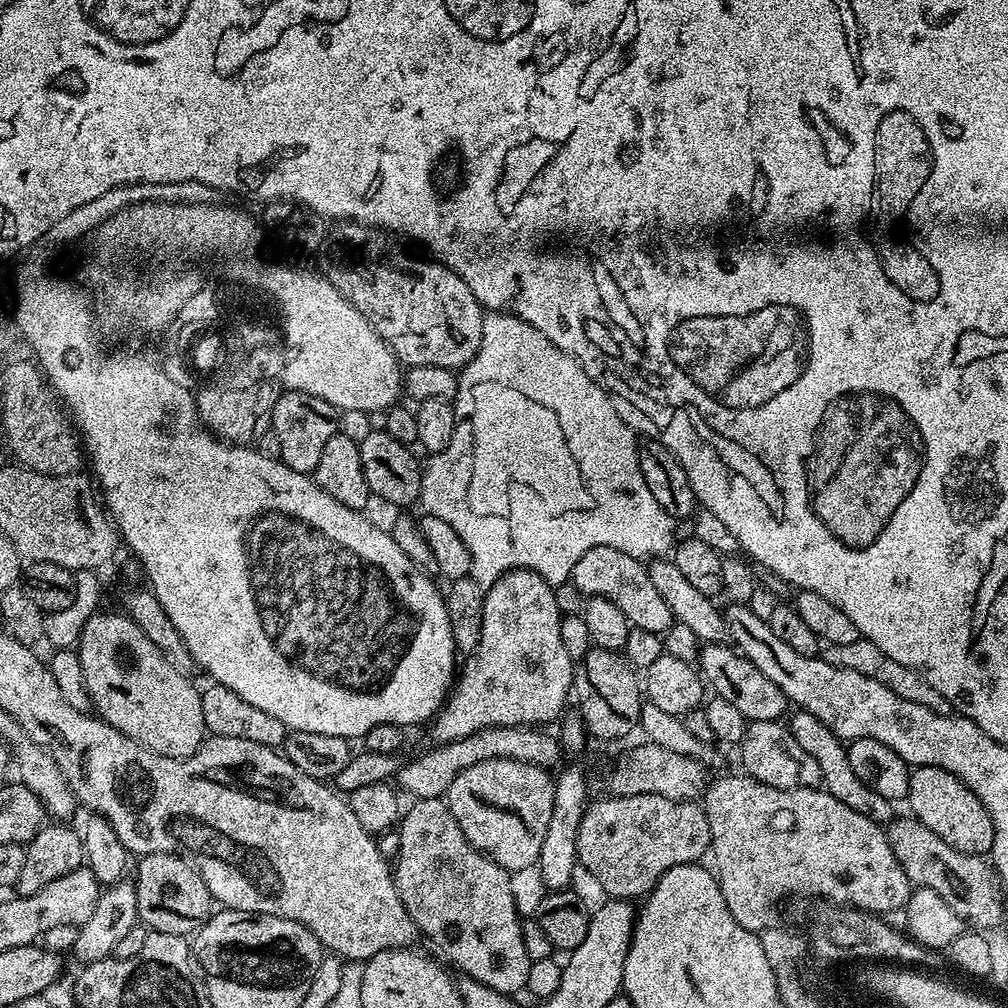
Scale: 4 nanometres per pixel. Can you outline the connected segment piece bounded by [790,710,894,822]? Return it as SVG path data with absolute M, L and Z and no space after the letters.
M796 710L791 713L791 716L790 730L794 734L798 746L802 746L802 750L806 750L806 754L810 754L810 758L814 758L814 762L818 762L820 778L828 793L834 798L838 798L838 802L846 802L846 806L850 806L850 810L858 810L858 814L866 814L866 818L877 822L891 821L894 816L893 805L878 794L871 792L862 782L862 778L858 778L858 774L854 774L854 770L850 767L845 741L838 739L825 724L818 722L818 718L811 716L809 712Z

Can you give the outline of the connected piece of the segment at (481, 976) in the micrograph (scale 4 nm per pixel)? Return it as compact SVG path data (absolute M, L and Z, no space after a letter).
M426 798L412 802L409 808L407 805L398 824L399 832L400 849L396 852L396 864L394 860L394 879L402 906L406 906L416 923L419 935L429 936L444 951L443 959L449 965L457 964L465 977L481 980L505 994L523 993L528 986L533 960L526 954L526 942L522 942L522 915L516 909L513 877L468 841L443 799Z

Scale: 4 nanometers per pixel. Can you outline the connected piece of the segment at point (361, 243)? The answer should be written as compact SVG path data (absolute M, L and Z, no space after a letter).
M340 222L330 232L330 240L337 244L333 250L332 285L366 318L366 322L391 348L401 365L411 367L444 367L459 370L476 357L482 342L482 322L485 309L476 301L470 286L446 265L431 258L411 260L408 256L392 256L388 264L380 264L380 255L388 248L389 237L375 227L359 222Z

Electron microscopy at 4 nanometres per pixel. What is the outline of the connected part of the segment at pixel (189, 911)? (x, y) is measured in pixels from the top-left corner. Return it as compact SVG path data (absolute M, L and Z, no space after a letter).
M155 852L139 857L134 883L138 898L139 923L153 932L187 937L195 933L214 915L214 901L198 870L173 852Z

